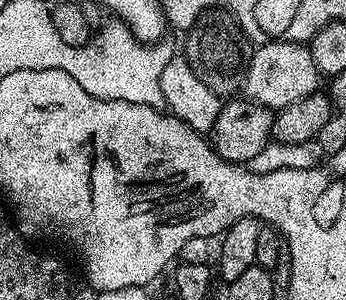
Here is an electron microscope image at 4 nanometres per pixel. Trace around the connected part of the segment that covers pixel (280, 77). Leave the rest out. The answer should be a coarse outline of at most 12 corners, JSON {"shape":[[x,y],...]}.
{"shape":[[302,43],[255,48],[242,75],[254,103],[279,109],[321,90]]}

